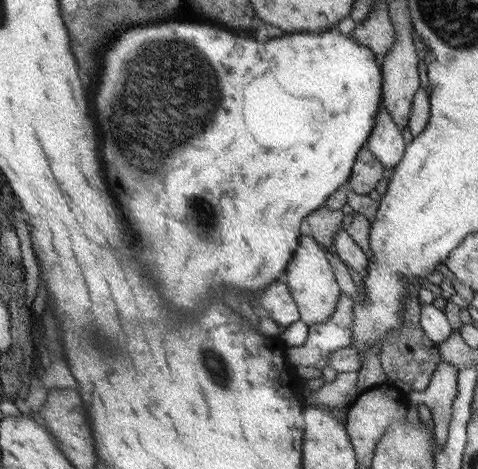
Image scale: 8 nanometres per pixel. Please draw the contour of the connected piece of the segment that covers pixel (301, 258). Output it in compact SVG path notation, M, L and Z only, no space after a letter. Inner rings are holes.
M306 233L300 239L300 246L296 248L296 254L288 263L285 274L290 294L292 294L300 311L300 320L305 322L308 327L314 326L314 324L322 324L334 314L338 298L340 298L340 294L343 294L343 291L338 281L334 280L327 251L315 237Z

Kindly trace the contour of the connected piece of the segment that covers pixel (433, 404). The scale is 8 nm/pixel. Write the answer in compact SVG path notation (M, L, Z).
M441 362L436 366L431 382L426 391L420 394L411 393L410 403L414 405L424 404L430 410L434 418L435 450L444 447L448 441L448 431L453 414L452 405L457 394L457 377L459 370L448 362Z

